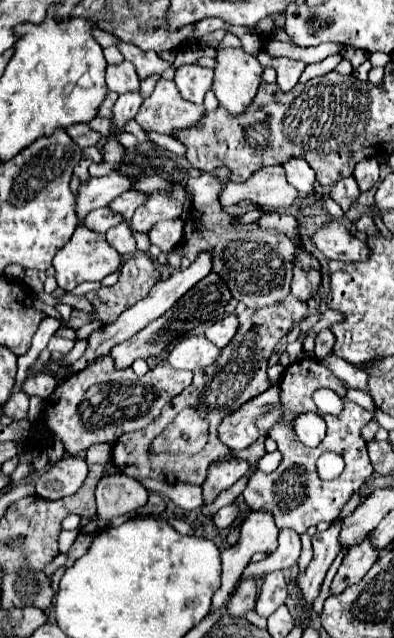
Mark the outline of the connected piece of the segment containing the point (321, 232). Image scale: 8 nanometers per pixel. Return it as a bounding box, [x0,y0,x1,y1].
[310,221,368,261]

